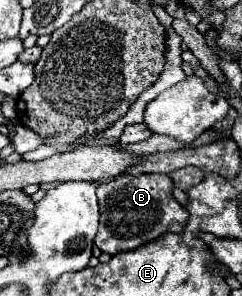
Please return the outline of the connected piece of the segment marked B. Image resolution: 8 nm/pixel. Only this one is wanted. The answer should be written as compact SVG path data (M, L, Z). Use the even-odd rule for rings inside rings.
M119 175L109 183L99 185L97 197L99 197L99 231L95 237L95 245L109 255L117 255L121 251L137 249L157 237L161 237L167 231L181 233L185 221L189 219L189 213L185 207L181 207L173 195L173 181L169 175Z

